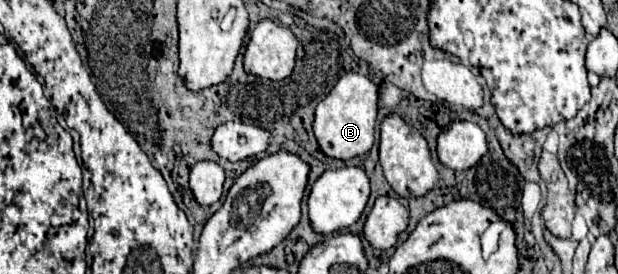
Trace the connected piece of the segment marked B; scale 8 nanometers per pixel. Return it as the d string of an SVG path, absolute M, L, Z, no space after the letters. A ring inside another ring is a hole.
M348 72L336 82L332 92L316 106L312 130L320 150L328 158L348 160L354 156L362 156L372 148L376 126L376 100L378 88L374 86L374 82L358 72Z

